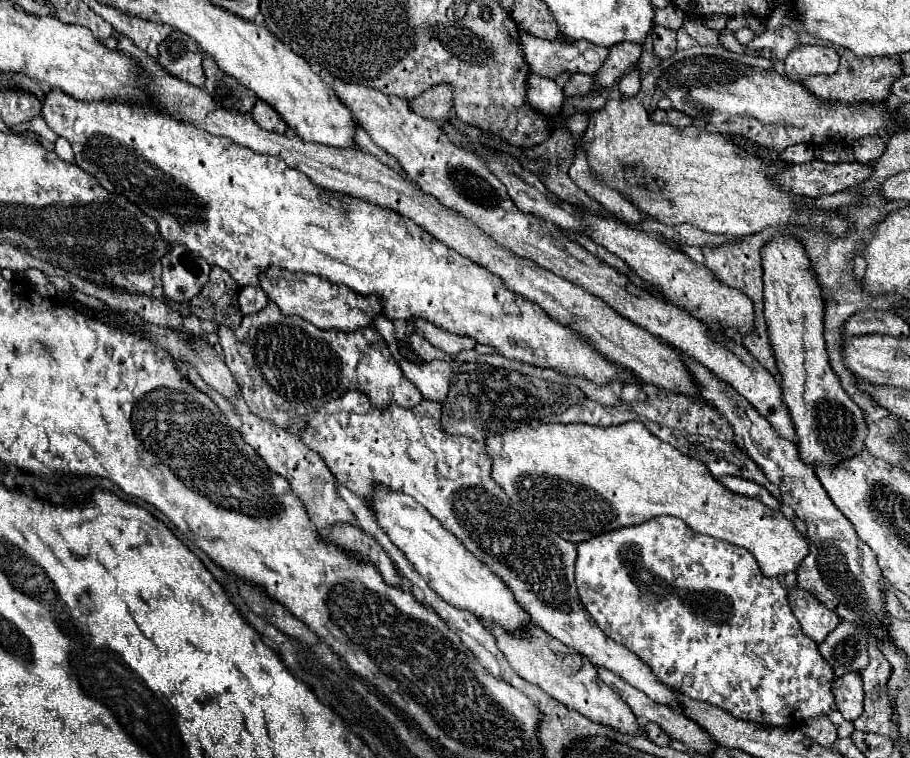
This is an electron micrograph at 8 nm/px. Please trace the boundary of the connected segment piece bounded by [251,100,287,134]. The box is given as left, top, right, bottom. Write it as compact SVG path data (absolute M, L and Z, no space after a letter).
M257 100L253 110L251 110L251 116L253 120L263 128L263 130L269 130L269 132L277 132L277 134L285 134L287 132L287 126L285 122L281 120L281 116L263 100Z

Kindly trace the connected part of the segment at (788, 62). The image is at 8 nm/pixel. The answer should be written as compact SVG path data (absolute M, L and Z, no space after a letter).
M795 46L785 58L785 74L791 78L833 74L837 62L839 54L833 46Z

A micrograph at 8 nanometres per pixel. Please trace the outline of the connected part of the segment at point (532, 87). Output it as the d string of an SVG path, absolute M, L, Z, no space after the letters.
M529 74L527 80L527 100L529 106L537 112L555 116L563 104L563 90L549 78L541 78L537 74Z

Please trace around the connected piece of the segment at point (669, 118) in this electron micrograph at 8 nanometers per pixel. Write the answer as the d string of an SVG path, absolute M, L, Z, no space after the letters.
M671 108L671 110L657 110L651 114L651 120L655 122L665 122L665 124L671 124L671 126L691 126L693 120L687 118L687 114L681 114L679 110Z

